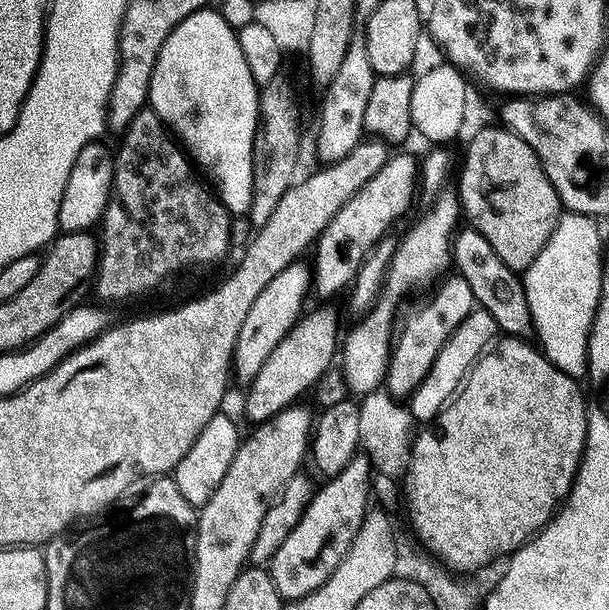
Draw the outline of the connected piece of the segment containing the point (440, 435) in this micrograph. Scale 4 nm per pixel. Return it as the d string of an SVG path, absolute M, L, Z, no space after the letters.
M505 338L500 341L499 346L481 357L477 361L473 373L465 381L457 399L437 417L433 425L424 429L416 437L412 447L410 475L405 480L405 502L407 510L411 514L411 522L423 540L422 545L448 569L454 573L469 572L476 574L485 567L491 566L497 558L504 556L512 557L523 545L528 544L541 529L553 519L560 505L565 503L569 491L573 489L573 483L577 477L577 471L581 468L581 459L585 457L587 446L587 426L589 425L589 405L587 396L581 393L581 388L574 377L563 374L553 365L544 352L533 348L521 338Z

